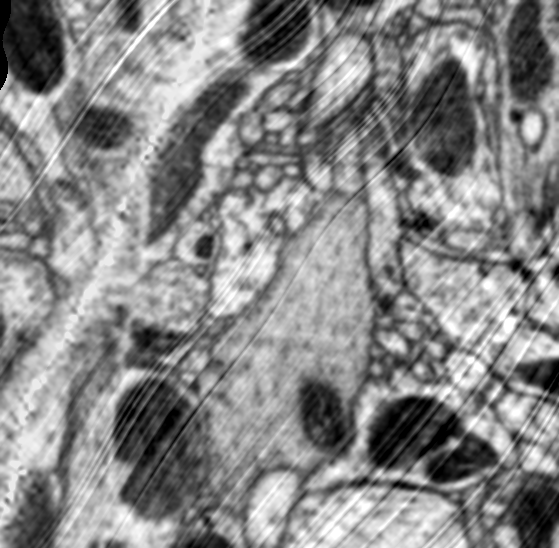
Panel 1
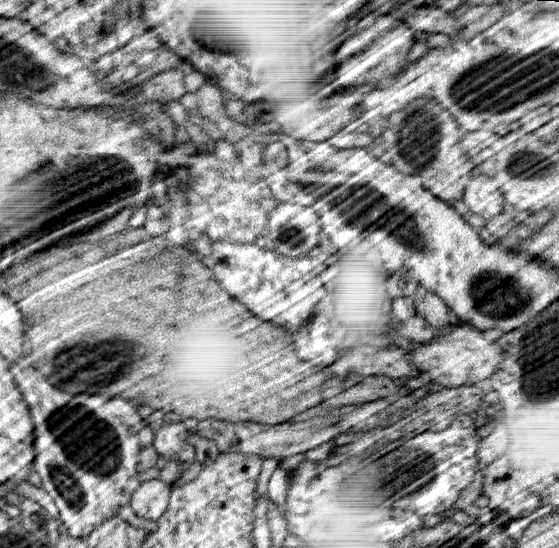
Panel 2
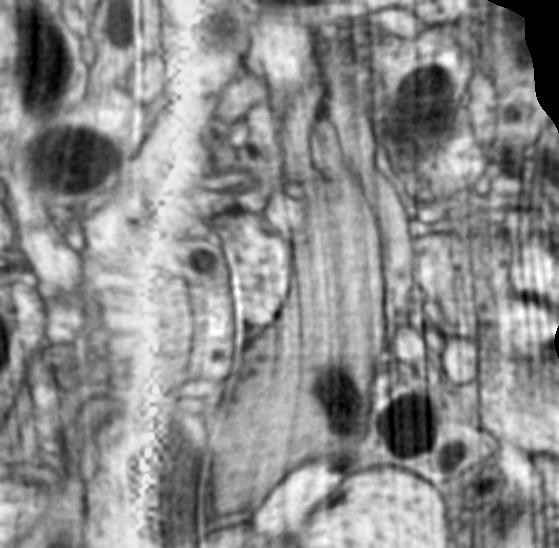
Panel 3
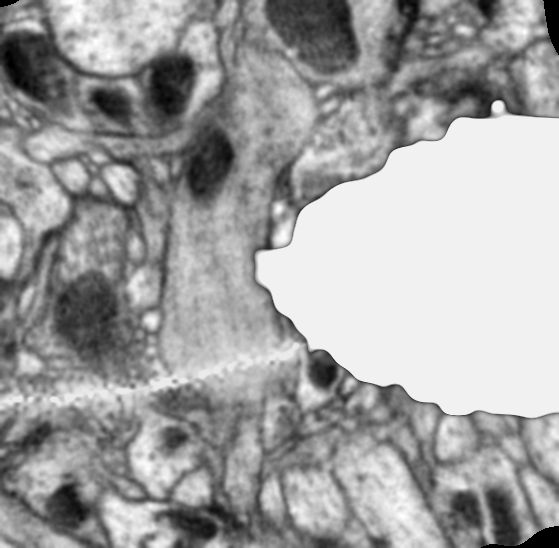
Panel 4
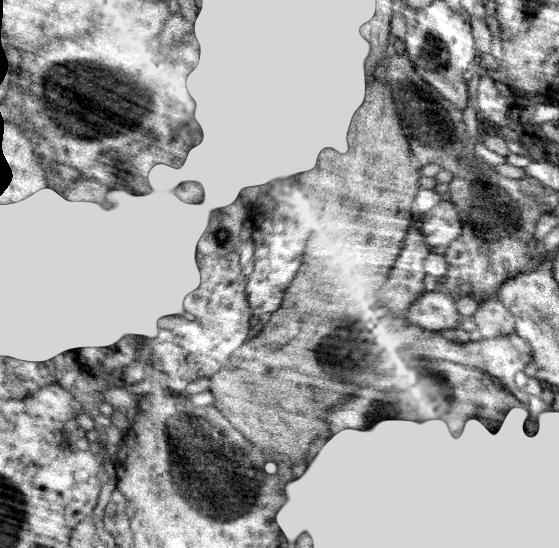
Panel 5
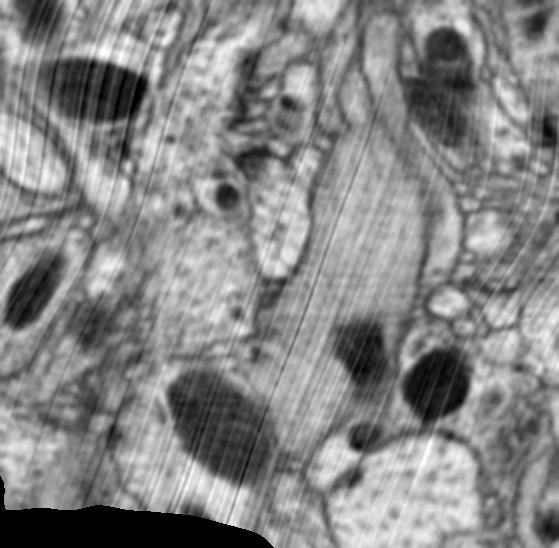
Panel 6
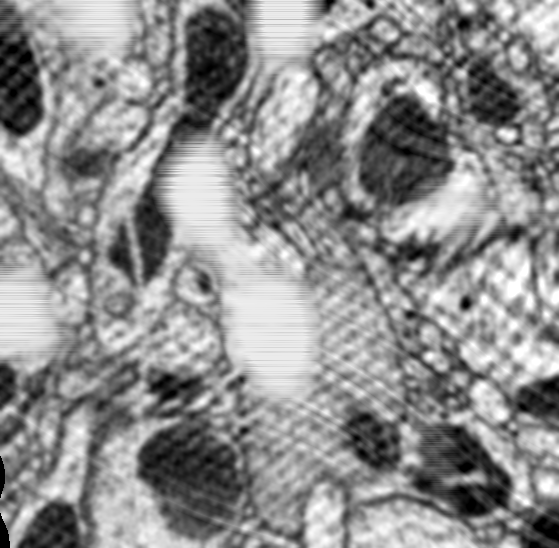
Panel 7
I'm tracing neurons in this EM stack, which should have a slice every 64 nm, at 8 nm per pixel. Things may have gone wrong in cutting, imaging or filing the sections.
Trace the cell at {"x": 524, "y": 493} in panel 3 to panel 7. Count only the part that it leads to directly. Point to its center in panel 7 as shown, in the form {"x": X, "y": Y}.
{"x": 551, "y": 486}

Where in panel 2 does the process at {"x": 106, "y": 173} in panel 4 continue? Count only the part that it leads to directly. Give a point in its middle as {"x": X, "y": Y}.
{"x": 168, "y": 441}

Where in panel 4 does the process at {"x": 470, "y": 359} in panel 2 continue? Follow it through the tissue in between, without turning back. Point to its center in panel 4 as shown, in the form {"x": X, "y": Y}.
{"x": 313, "y": 505}

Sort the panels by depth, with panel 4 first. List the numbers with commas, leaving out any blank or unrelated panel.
4, 5, 6, 3, 2, 1, 7

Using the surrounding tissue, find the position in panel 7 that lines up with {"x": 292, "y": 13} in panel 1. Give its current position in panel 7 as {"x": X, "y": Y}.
{"x": 227, "y": 48}

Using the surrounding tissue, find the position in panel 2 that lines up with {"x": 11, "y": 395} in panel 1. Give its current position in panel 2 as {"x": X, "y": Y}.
{"x": 164, "y": 61}

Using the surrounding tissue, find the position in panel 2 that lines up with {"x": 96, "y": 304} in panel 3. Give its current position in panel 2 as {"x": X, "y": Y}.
{"x": 268, "y": 143}

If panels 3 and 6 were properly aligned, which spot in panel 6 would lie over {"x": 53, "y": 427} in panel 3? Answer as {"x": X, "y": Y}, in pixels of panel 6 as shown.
{"x": 75, "y": 372}

